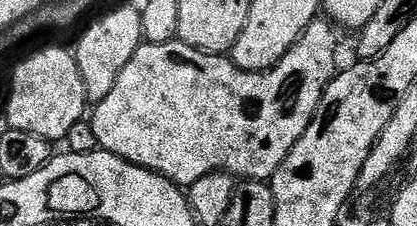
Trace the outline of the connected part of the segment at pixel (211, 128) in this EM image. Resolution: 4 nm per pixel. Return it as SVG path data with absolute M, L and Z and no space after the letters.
M314 20L288 55L263 73L249 73L236 67L229 56L201 53L177 39L155 45L143 43L132 59L128 59L128 67L120 71L120 79L116 79L116 87L108 91L108 99L93 106L92 124L99 146L107 153L166 177L179 187L189 187L196 179L213 173L269 182L280 163L284 163L288 151L292 151L304 131L308 131L324 91L336 76L337 32L329 20Z

